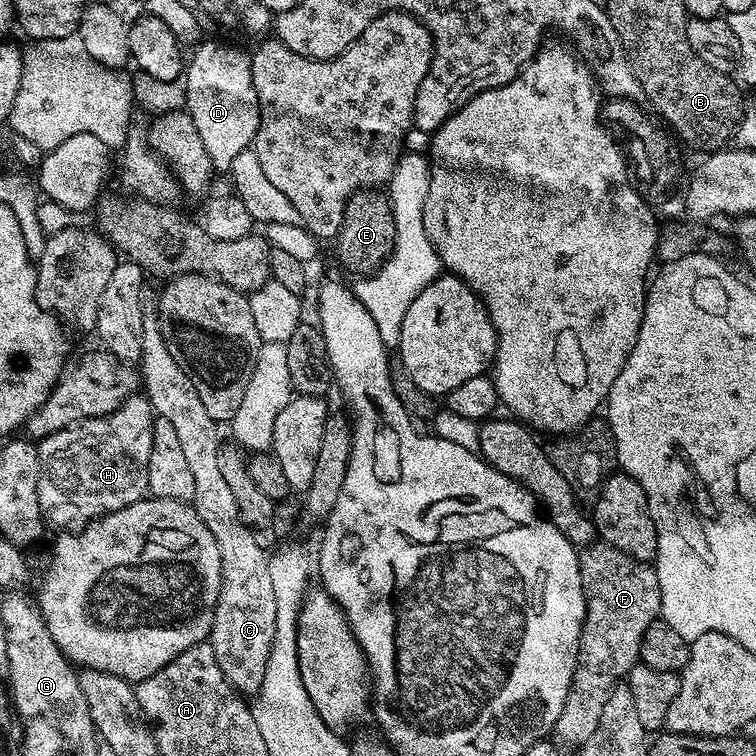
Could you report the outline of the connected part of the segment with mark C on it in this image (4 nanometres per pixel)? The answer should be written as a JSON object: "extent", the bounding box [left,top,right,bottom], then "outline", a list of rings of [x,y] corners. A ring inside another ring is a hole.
{"extent":[138,310,275,697],"outline":[[[152,310],[144,314],[138,370],[142,375],[143,395],[151,404],[153,413],[169,424],[170,432],[178,434],[182,455],[190,465],[194,477],[191,507],[196,509],[206,530],[214,534],[214,542],[218,542],[222,582],[210,637],[214,658],[218,658],[218,666],[222,666],[222,674],[230,687],[245,697],[255,697],[262,686],[262,678],[266,678],[270,646],[274,646],[275,603],[274,586],[270,583],[269,553],[254,542],[254,534],[246,530],[238,514],[238,502],[234,502],[234,494],[230,494],[230,486],[226,486],[218,467],[222,437],[216,433],[217,421],[206,414],[206,406],[202,406],[198,399],[194,382],[186,378],[186,370],[174,362],[174,354],[170,354],[170,346],[166,346],[166,338],[162,338],[160,318]]]}

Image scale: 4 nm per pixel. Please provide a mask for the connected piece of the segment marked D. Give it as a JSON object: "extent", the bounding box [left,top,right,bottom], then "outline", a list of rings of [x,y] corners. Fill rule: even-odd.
{"extent":[184,40,260,172],"outline":[[[206,40],[193,51],[184,75],[186,111],[198,129],[213,167],[226,172],[234,158],[255,141],[260,125],[260,103],[254,90],[251,59],[238,48]]]}

